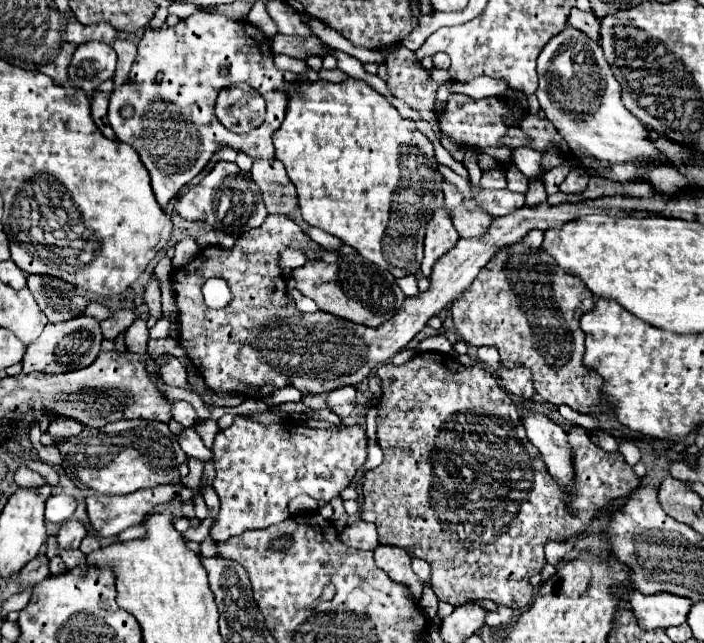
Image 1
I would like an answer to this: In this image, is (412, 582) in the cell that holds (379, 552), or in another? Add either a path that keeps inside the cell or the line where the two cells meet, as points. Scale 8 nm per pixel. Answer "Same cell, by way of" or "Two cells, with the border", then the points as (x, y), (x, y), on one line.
Same cell, by way of (397, 567)

